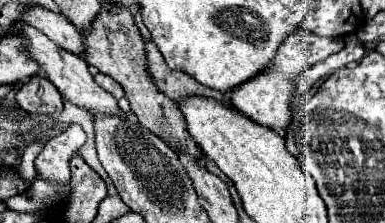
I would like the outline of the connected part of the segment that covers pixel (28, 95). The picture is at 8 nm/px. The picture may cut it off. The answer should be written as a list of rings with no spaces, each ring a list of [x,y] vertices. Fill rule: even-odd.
[[[34,75],[28,83],[18,89],[16,103],[28,113],[60,113],[62,95],[44,75]]]

